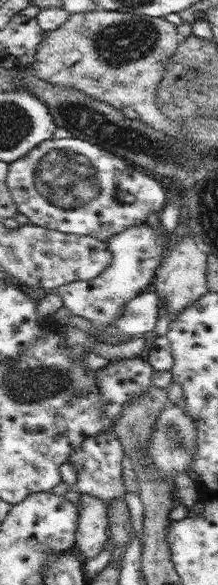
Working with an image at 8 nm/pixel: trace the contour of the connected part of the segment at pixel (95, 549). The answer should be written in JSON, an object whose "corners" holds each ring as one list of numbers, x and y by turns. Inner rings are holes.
{"corners":[[81,495,79,507,79,524,74,537,74,554,84,562,94,559,104,551,108,537,109,509,94,497]]}

